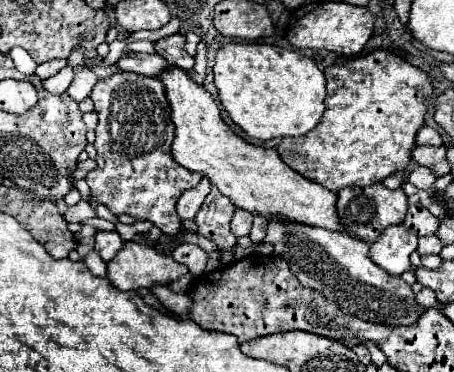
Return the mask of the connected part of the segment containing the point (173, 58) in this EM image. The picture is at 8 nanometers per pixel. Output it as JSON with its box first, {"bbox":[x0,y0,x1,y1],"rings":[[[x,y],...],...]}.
{"bbox":[155,33,195,71],"rings":[[[181,33],[159,39],[155,49],[163,59],[167,59],[169,65],[181,67],[185,71],[191,71],[195,67],[195,59],[185,51],[185,37]]]}

